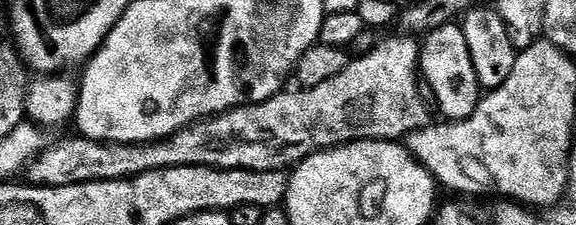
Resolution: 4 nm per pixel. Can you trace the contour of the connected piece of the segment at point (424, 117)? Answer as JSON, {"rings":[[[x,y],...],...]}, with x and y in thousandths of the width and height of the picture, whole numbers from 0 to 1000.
{"rings":[[[689,151],[679,178],[665,173],[635,249],[622,249],[609,262],[602,293],[583,347],[569,347],[569,364],[556,364],[556,382],[524,391],[517,409],[491,400],[470,444],[462,444],[457,462],[427,462],[420,480],[406,480],[399,498],[380,498],[377,516],[359,516],[356,533],[347,533],[340,551],[328,551],[325,569],[314,569],[304,604],[290,604],[286,622],[259,622],[253,640],[182,640],[179,622],[156,622],[151,604],[127,596],[116,622],[108,622],[102,640],[89,636],[78,671],[71,676],[42,751],[42,782],[54,822],[76,836],[102,836],[104,827],[125,827],[127,818],[151,818],[153,809],[174,809],[175,800],[227,800],[233,782],[241,782],[252,764],[269,764],[280,747],[304,747],[306,738],[361,738],[363,747],[408,747],[410,756],[465,756],[467,764],[488,764],[505,738],[524,724],[531,698],[545,676],[557,676],[568,658],[590,658],[595,640],[613,640],[616,631],[691,631],[717,587],[727,587],[750,542],[747,516],[748,484],[729,436],[726,360],[729,351],[729,196],[717,156]]]}

